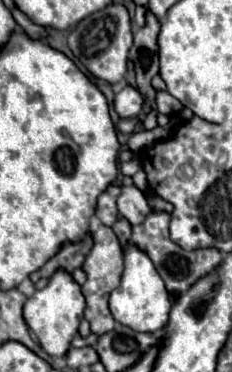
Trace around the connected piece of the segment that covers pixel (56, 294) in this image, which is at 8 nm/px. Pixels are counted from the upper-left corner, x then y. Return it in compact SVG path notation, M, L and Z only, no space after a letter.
M58 268L48 284L42 290L36 290L24 304L24 320L30 326L30 330L36 334L40 346L50 354L50 356L64 356L70 348L70 342L74 338L74 334L78 332L78 324L80 318L84 314L86 308L86 300L82 294L82 286L74 280L74 276L64 270Z

